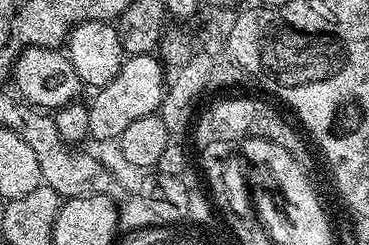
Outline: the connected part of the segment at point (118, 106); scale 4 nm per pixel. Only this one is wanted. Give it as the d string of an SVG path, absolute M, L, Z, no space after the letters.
M147 52L138 56L126 55L122 59L119 74L115 74L115 78L111 78L111 82L107 82L103 87L96 89L92 93L93 101L88 101L89 136L97 140L120 141L123 130L127 130L127 126L131 126L131 122L137 121L138 118L147 118L160 113L164 93L165 71L160 59L156 55Z

